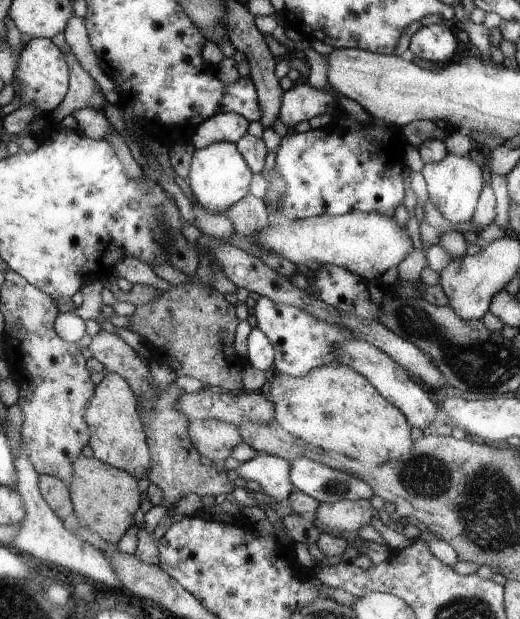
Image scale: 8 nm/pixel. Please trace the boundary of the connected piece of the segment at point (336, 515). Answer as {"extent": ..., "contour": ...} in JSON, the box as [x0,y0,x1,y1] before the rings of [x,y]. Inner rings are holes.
{"extent":[316,500,376,537],"contour":[[[341,500],[335,503],[321,503],[317,508],[316,518],[320,525],[328,528],[322,533],[330,533],[337,537],[345,530],[355,532],[366,524],[370,524],[372,518],[376,514],[370,500]]]}

